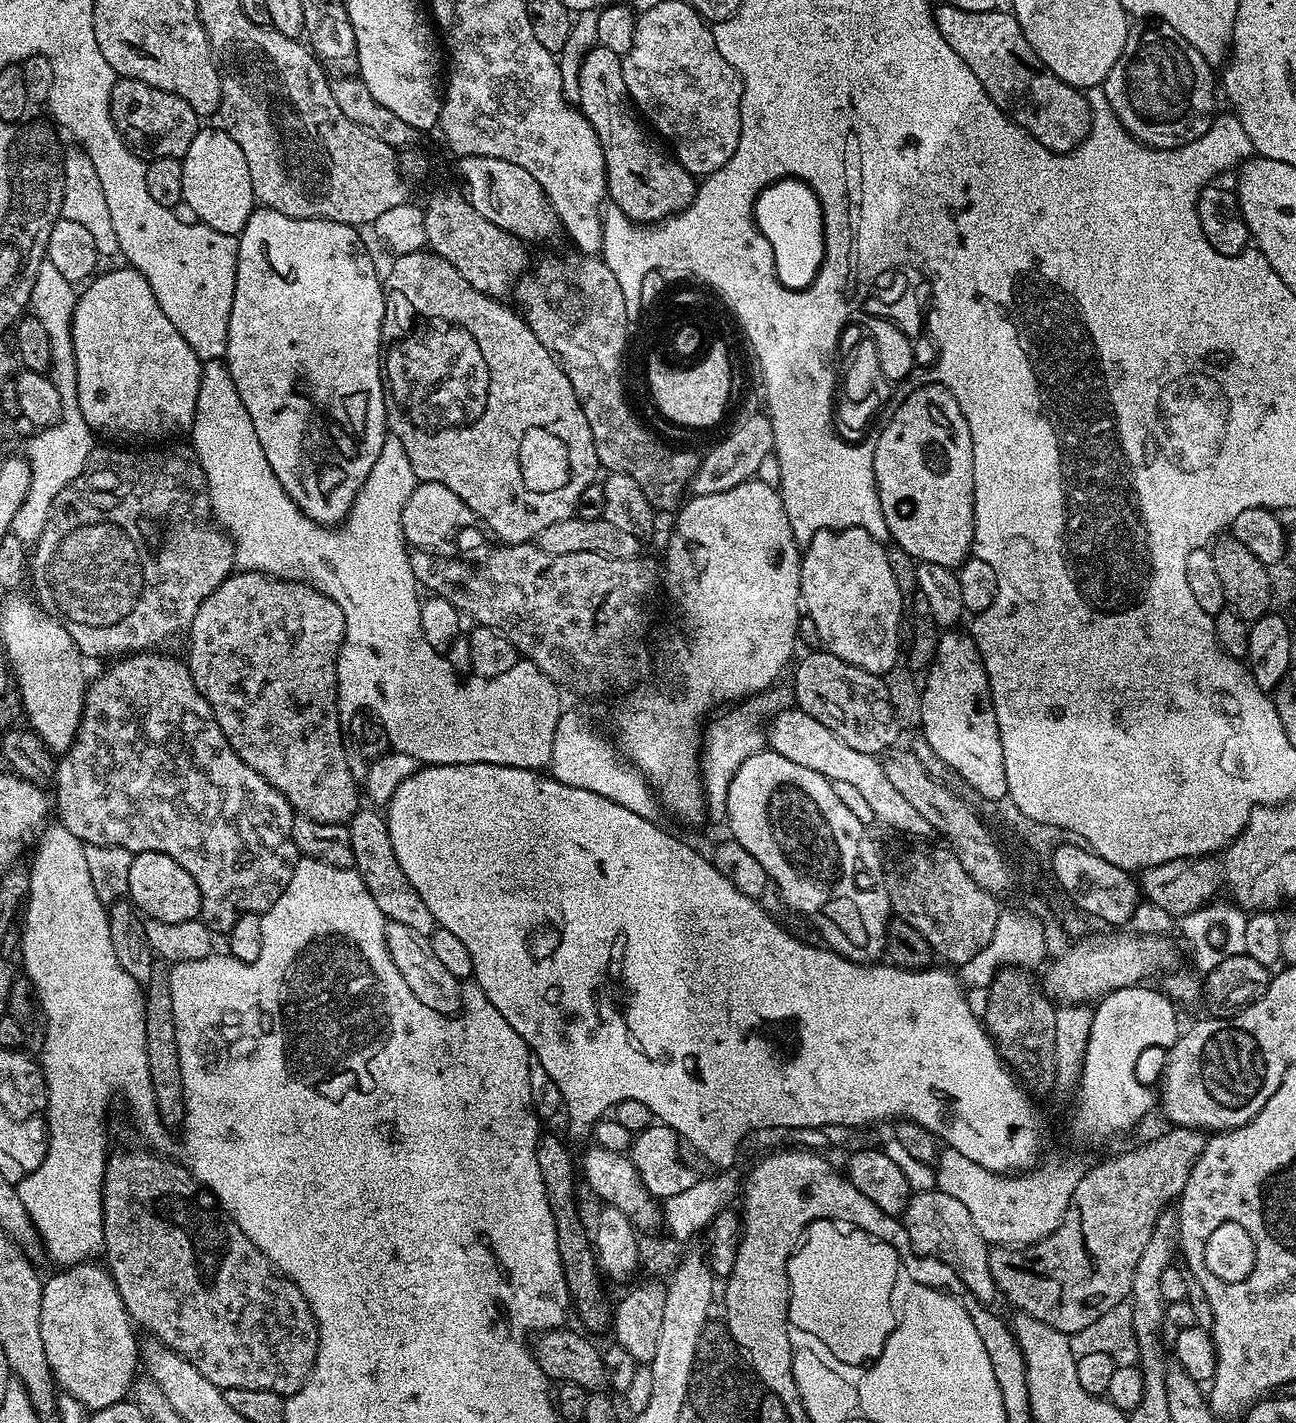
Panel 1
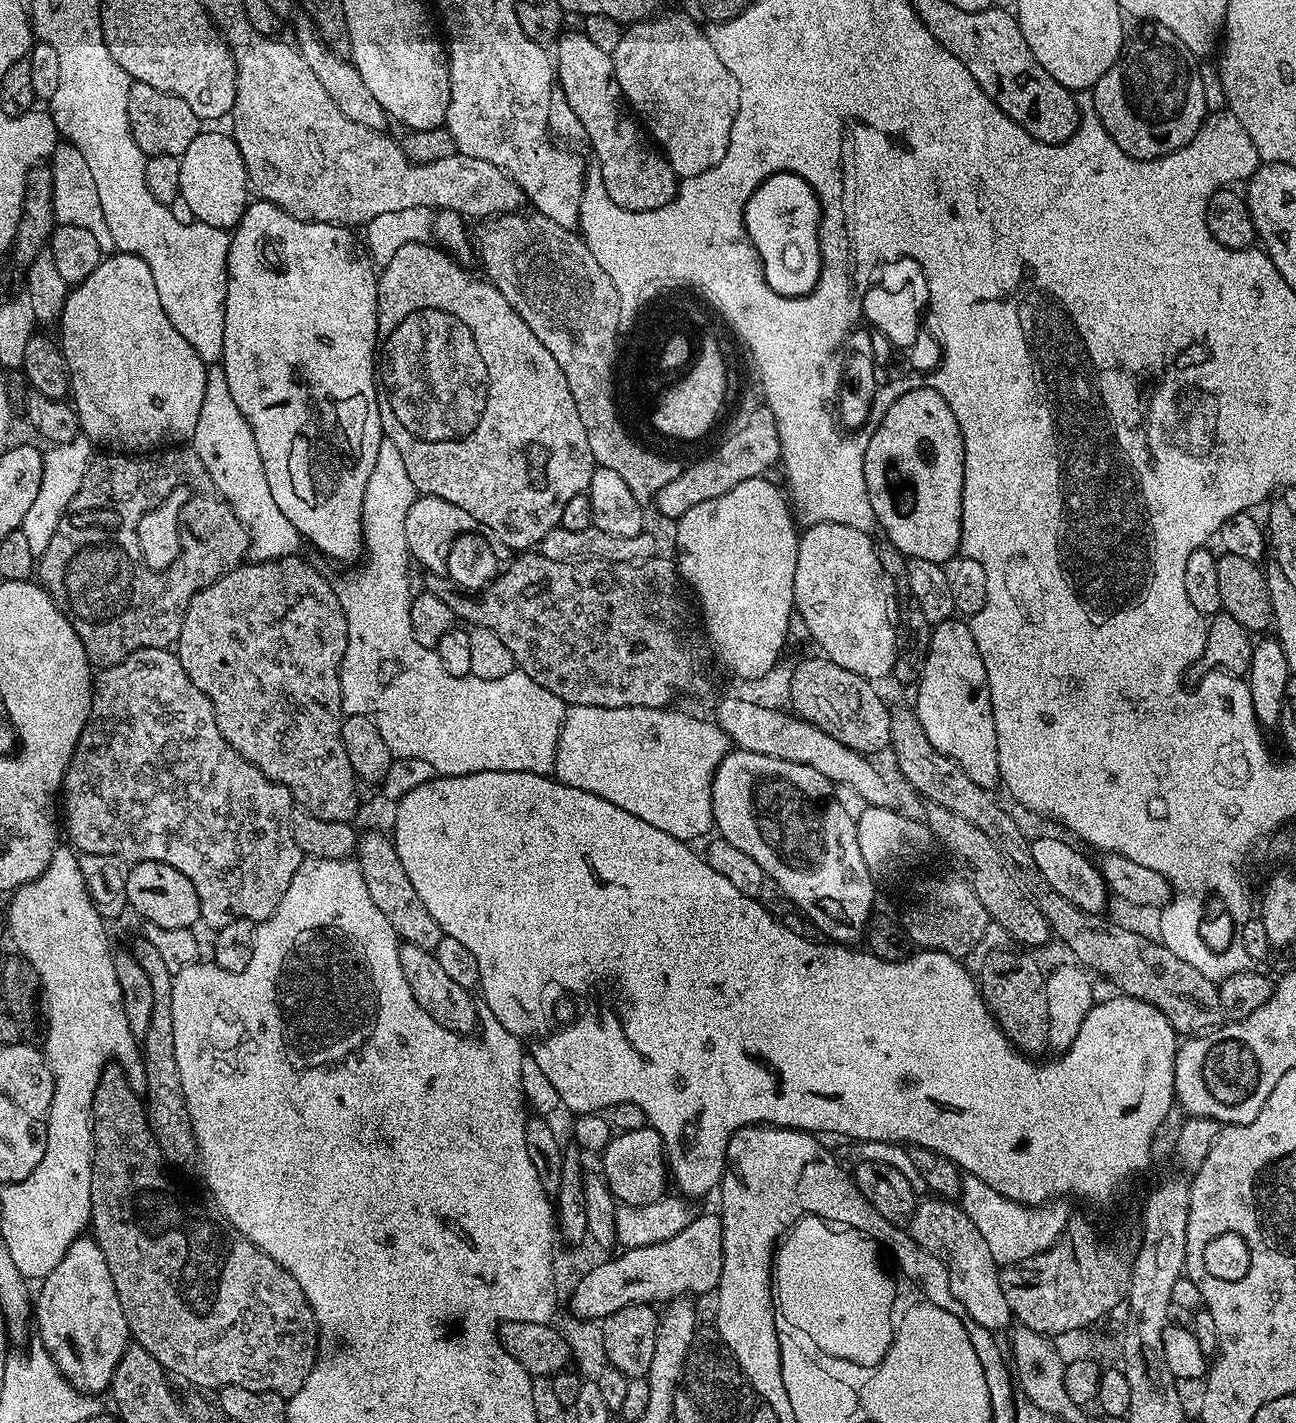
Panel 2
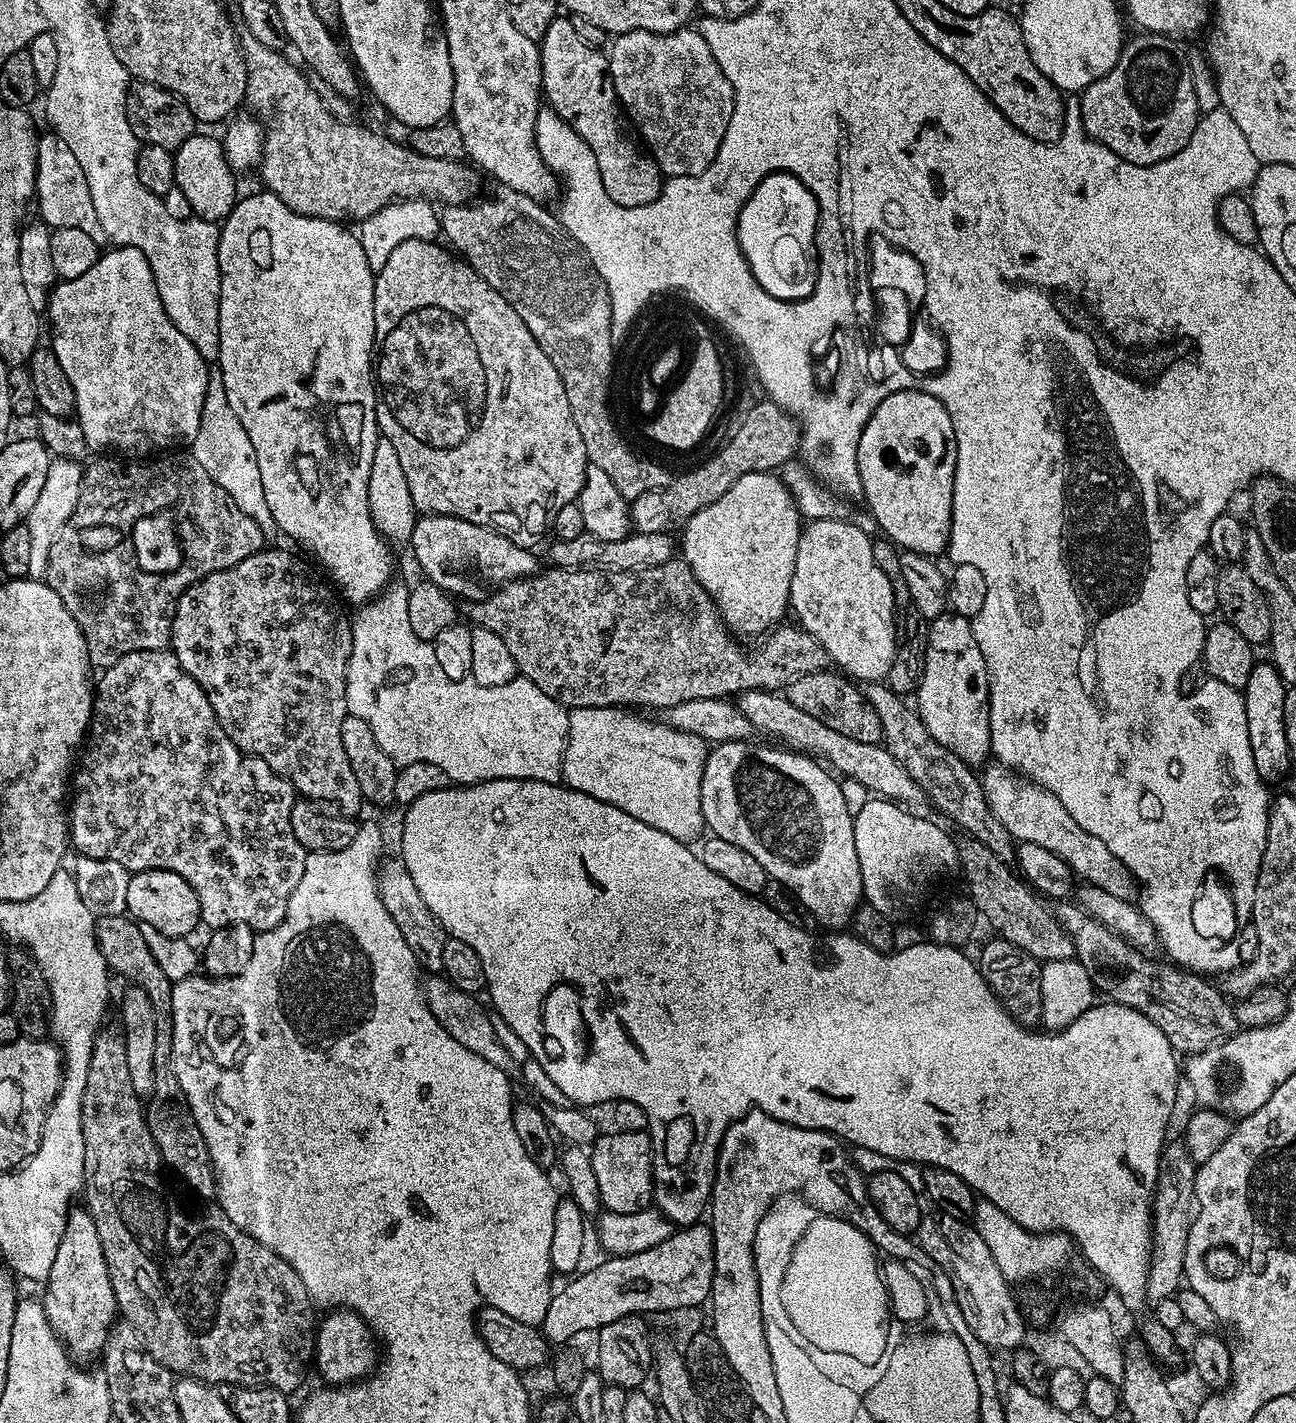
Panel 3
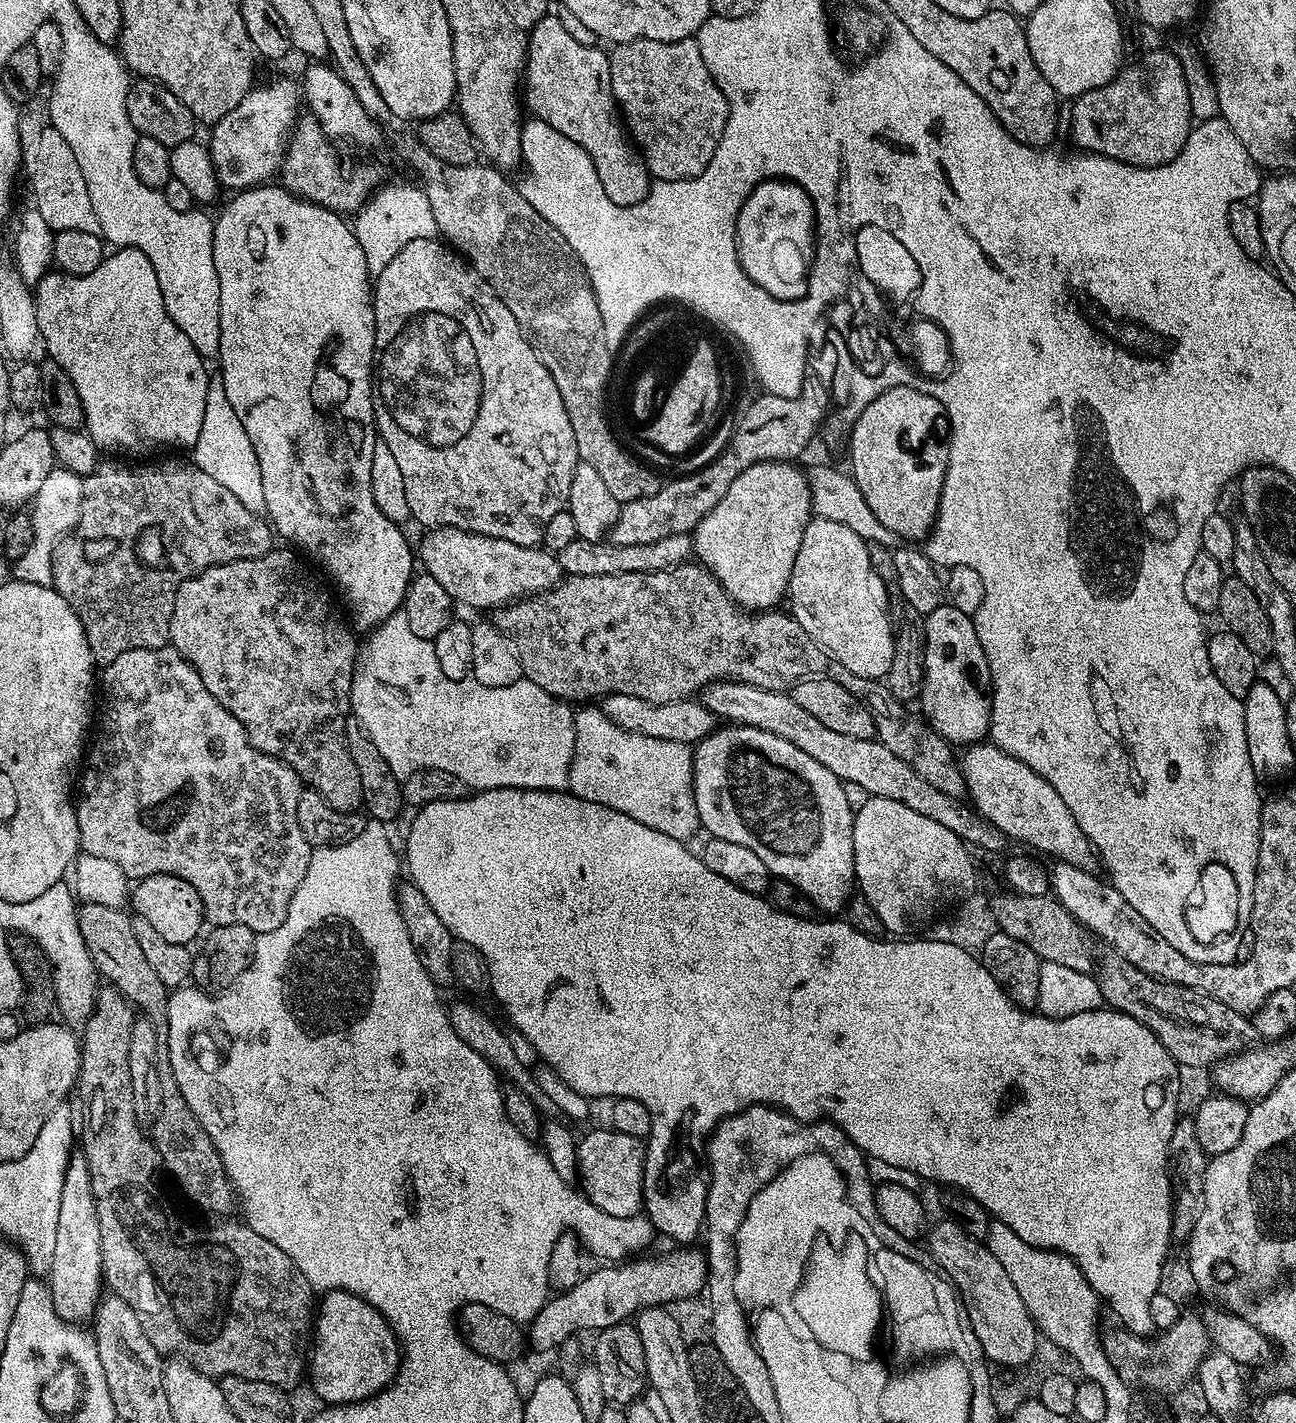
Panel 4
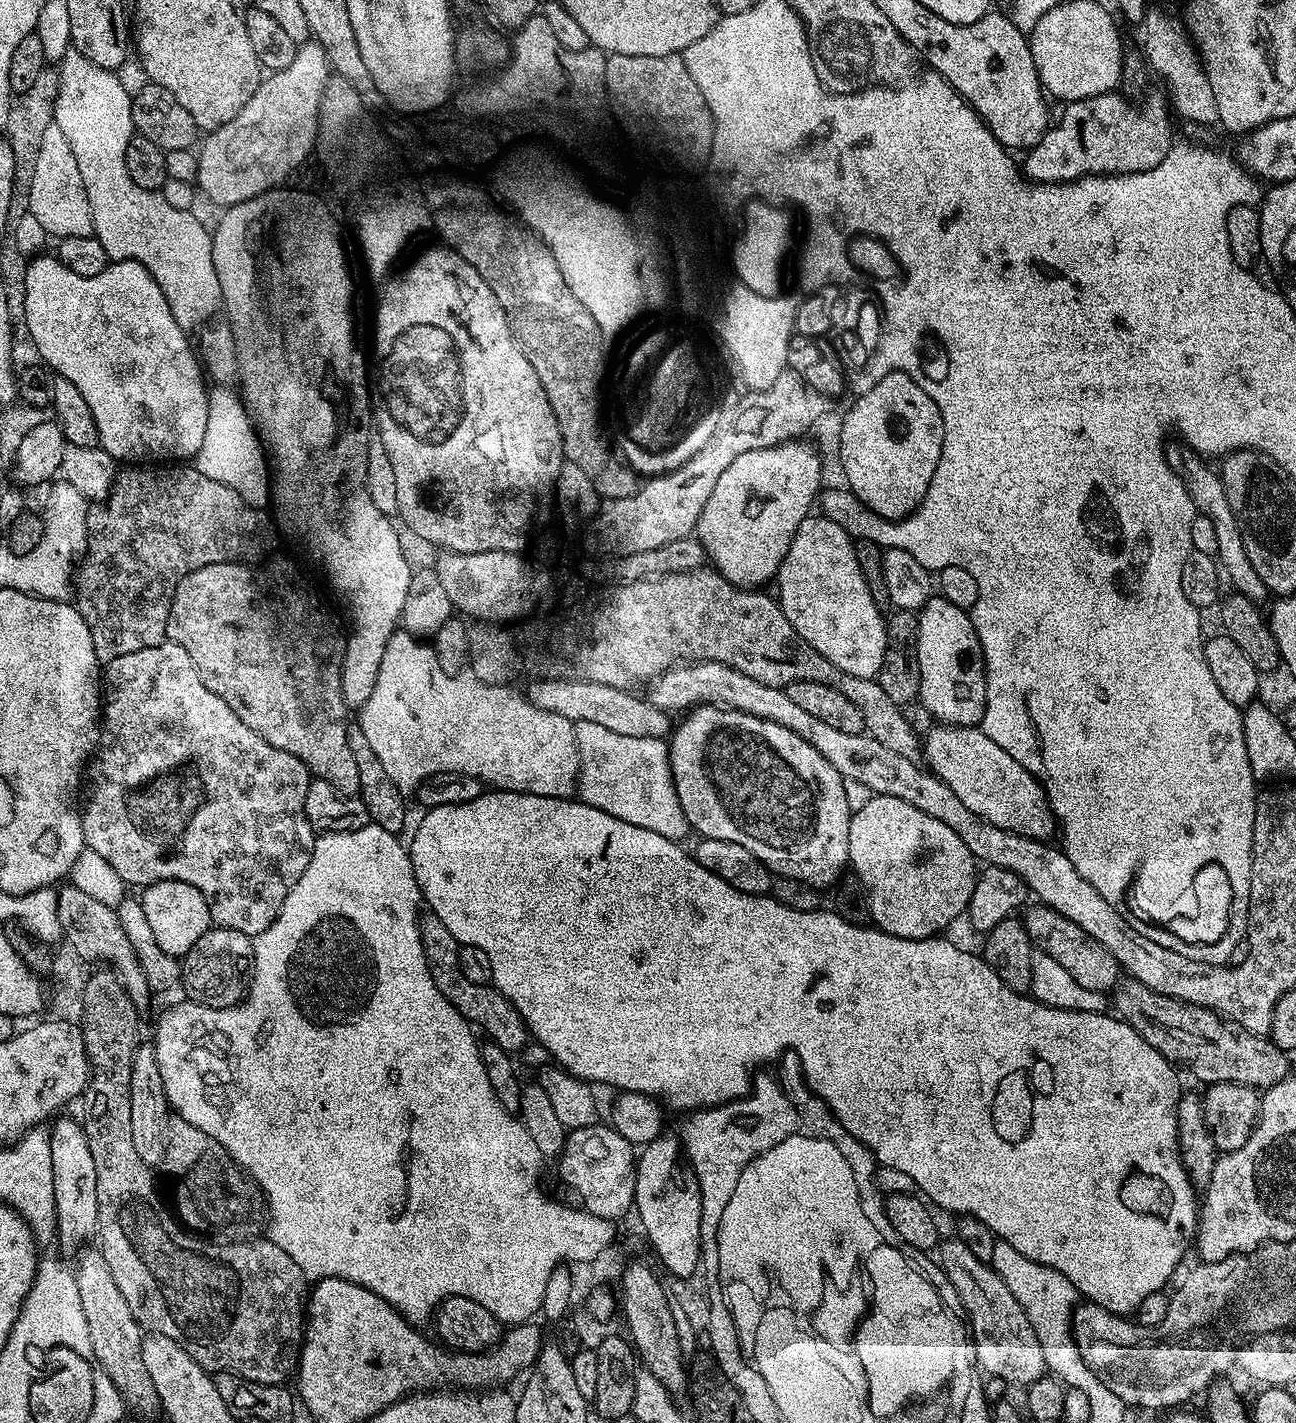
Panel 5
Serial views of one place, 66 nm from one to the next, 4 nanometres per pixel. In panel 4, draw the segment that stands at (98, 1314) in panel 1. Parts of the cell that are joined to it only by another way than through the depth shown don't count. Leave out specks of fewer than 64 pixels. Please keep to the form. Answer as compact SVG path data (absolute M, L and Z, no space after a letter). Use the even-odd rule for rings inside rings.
M82 1154L73 1155L66 1166L66 1178L62 1182L62 1203L58 1206L58 1235L54 1238L54 1258L52 1270L47 1273L46 1280L52 1287L52 1304L56 1307L55 1315L69 1322L84 1322L87 1318L95 1317L96 1305L102 1299L102 1291L106 1281L102 1266L102 1234L98 1226L96 1199L90 1186L90 1170L86 1158Z

